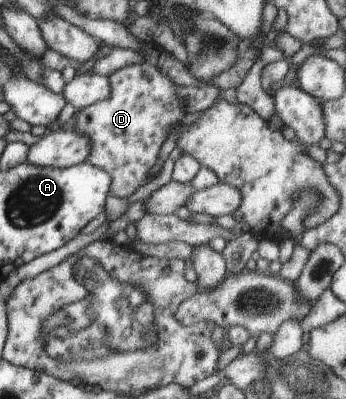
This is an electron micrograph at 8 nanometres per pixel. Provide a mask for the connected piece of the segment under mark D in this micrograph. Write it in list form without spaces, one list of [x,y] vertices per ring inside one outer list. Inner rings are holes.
[[[133,63],[115,73],[108,75],[111,83],[109,97],[93,103],[89,107],[78,110],[73,130],[87,135],[91,139],[91,155],[87,162],[101,167],[111,175],[110,195],[125,199],[131,197],[139,187],[143,187],[151,179],[151,169],[159,161],[159,147],[165,141],[171,127],[175,127],[177,119],[185,115],[181,101],[177,97],[177,87],[171,79],[167,79],[161,71],[157,71],[154,63]]]

